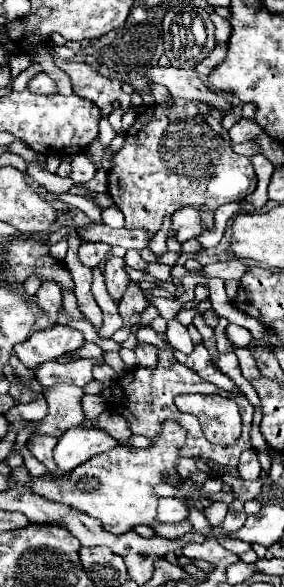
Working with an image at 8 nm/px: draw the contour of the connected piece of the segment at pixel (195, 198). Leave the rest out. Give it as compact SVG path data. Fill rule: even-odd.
M171 98L169 102L147 106L137 114L135 124L125 134L123 148L113 154L113 168L109 170L109 196L125 214L125 228L159 230L167 214L183 206L199 206L205 210L209 230L213 228L213 212L227 202L241 202L257 186L253 164L247 156L233 152L229 132L221 126L221 110L205 102L187 102Z

